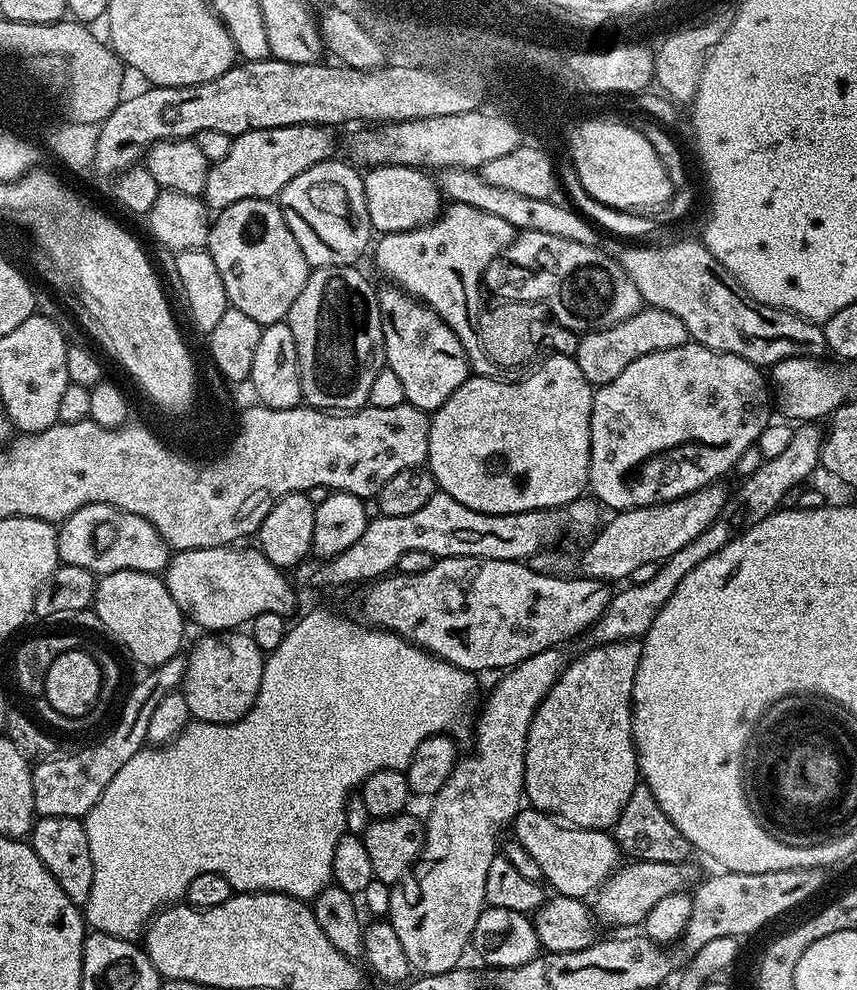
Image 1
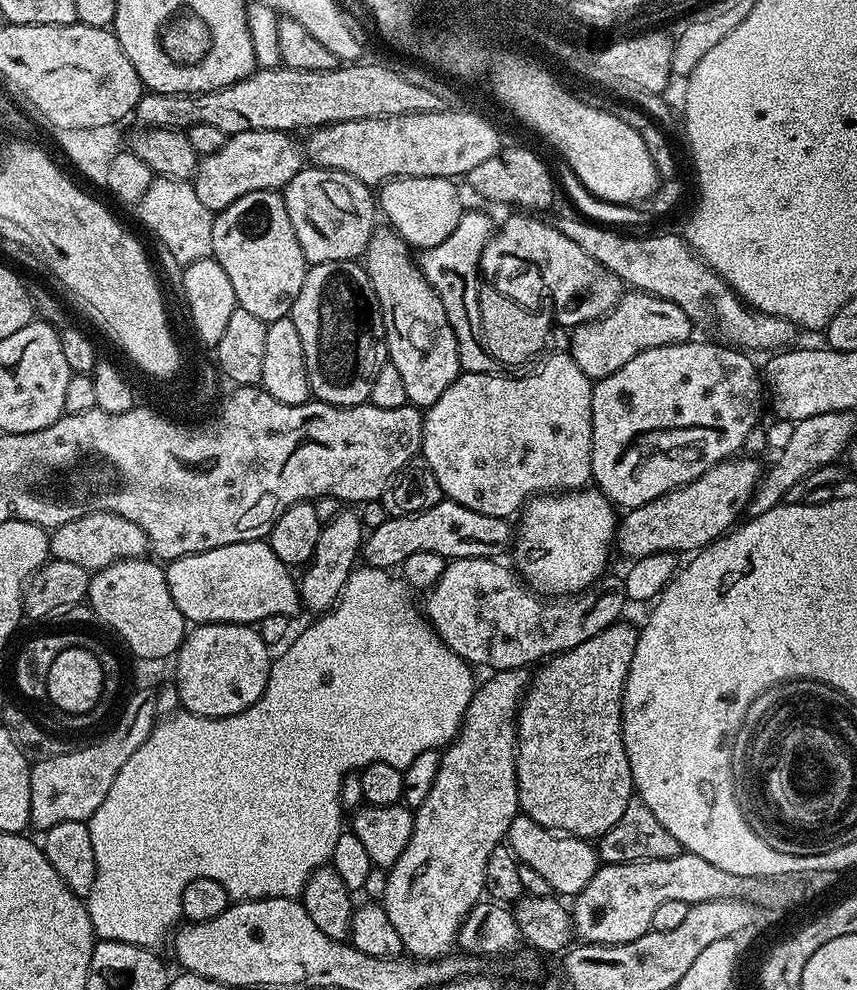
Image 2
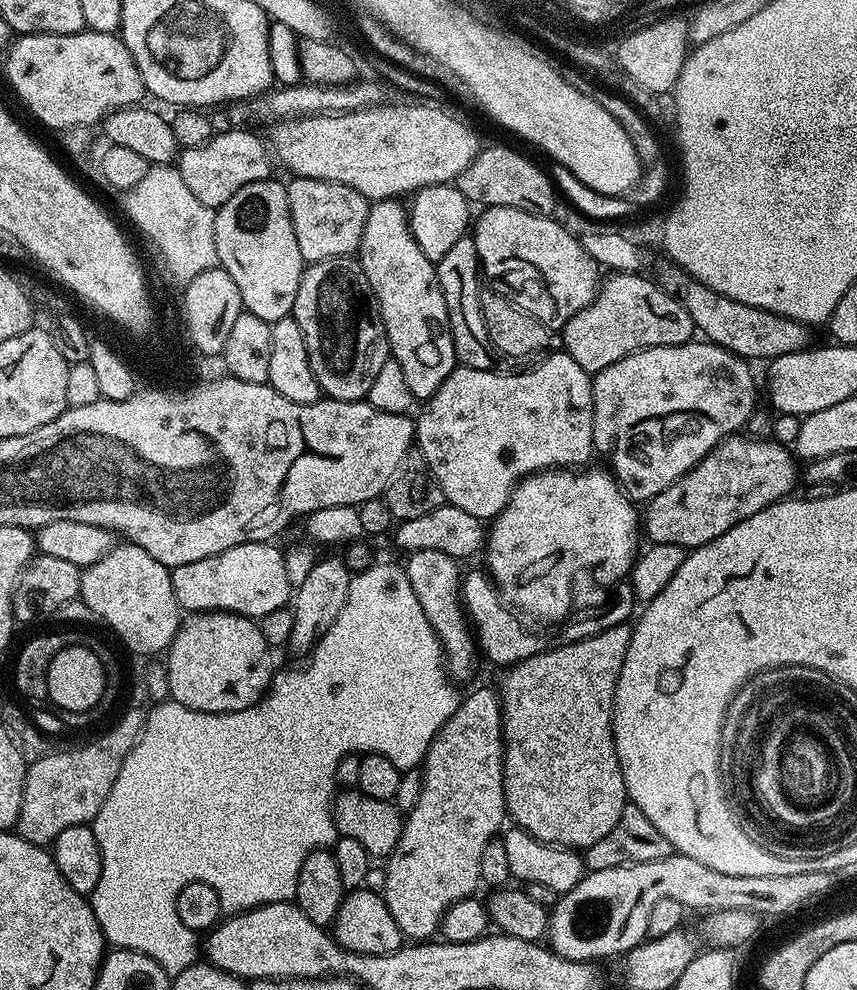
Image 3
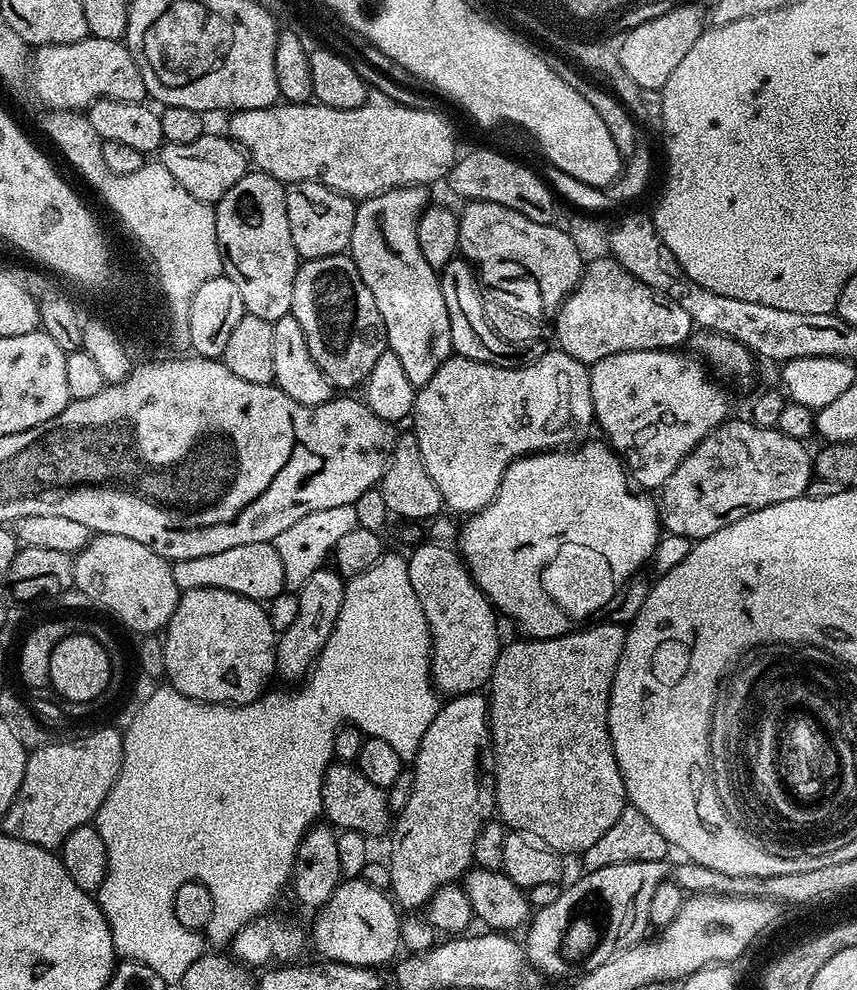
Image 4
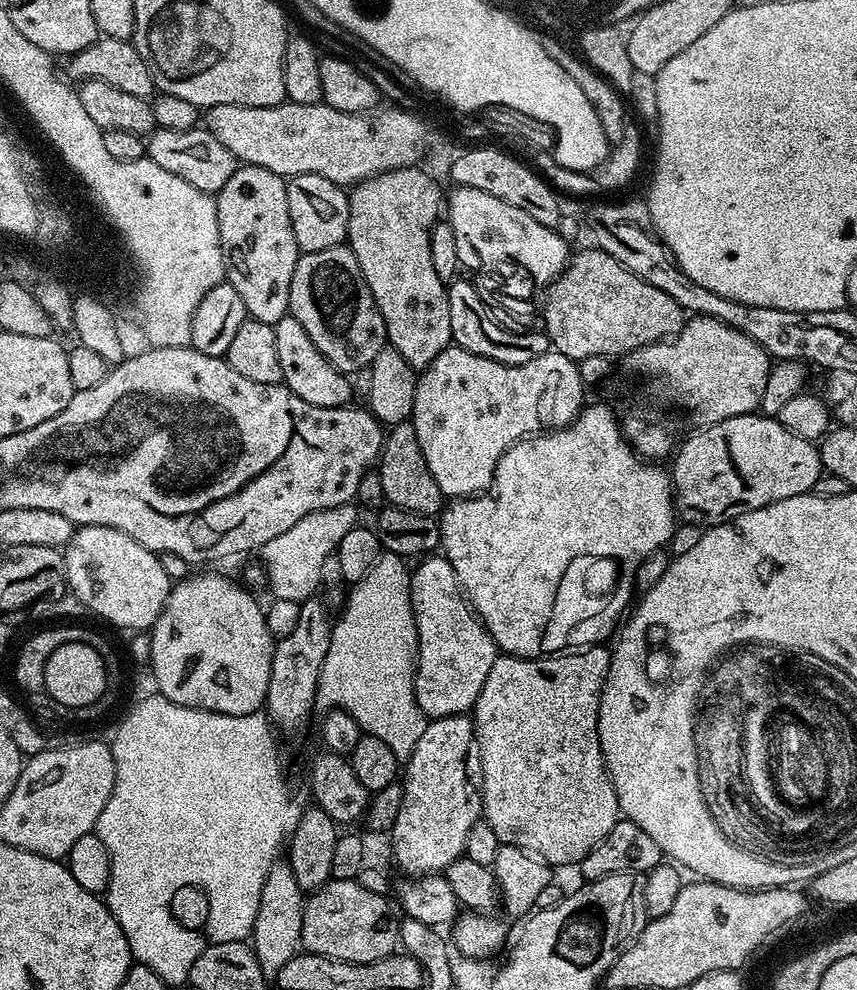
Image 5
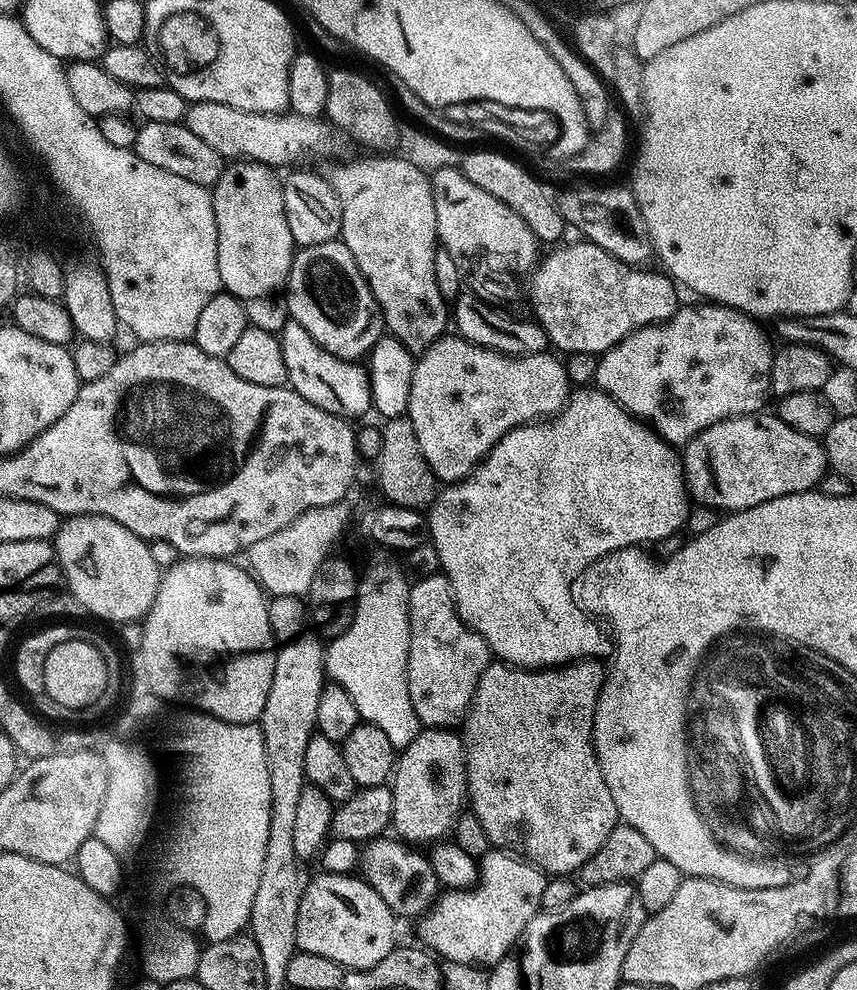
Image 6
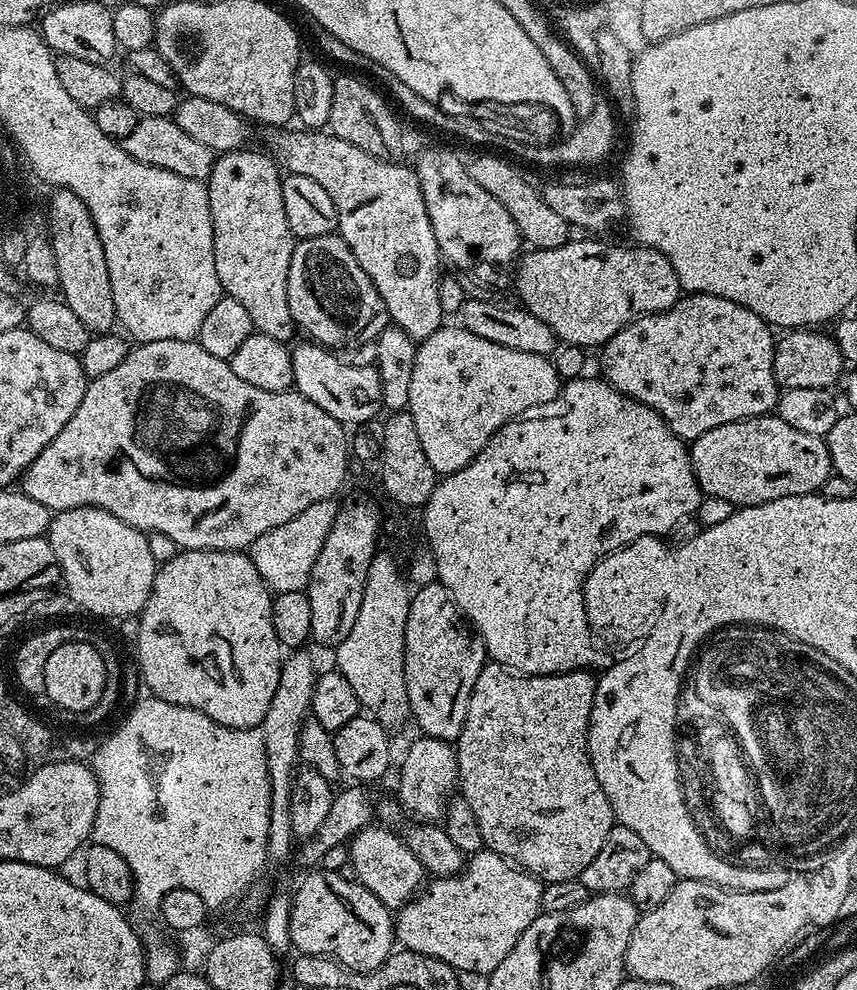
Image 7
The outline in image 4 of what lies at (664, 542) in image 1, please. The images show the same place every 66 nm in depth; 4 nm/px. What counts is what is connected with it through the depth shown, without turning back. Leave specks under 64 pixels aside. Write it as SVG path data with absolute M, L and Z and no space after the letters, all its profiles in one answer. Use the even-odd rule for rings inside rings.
M732 418L720 424L706 438L702 438L690 454L686 454L678 470L674 470L674 474L670 474L664 483L664 504L662 500L658 508L663 531L674 536L685 536L695 542L722 530L722 526L730 526L730 522L738 522L738 518L746 518L746 514L754 510L805 495L808 483L814 479L814 456L811 451L808 453L808 446L803 440L782 434L777 427L759 428L748 418Z

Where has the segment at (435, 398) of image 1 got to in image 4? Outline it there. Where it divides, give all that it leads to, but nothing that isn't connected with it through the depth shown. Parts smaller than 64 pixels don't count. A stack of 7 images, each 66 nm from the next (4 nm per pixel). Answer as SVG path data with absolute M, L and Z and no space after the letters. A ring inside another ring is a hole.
M409 184L406 188L387 188L377 196L359 201L356 204L354 234L350 245L350 255L362 274L362 282L366 282L370 294L374 294L374 302L378 302L378 314L382 314L382 322L386 326L388 347L391 352L398 354L398 362L402 362L410 382L417 386L430 382L438 366L442 366L442 362L453 355L446 298L442 298L437 269L432 268L426 258L422 258L416 229L421 214L430 204L428 192L427 187Z

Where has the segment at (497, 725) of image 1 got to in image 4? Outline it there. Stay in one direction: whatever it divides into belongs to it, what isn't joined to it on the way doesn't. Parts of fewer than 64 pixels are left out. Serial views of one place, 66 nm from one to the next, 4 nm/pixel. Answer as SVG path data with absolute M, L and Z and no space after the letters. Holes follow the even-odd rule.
M467 692L465 696L456 696L447 702L441 703L436 710L434 722L430 722L430 726L426 726L426 734L422 734L422 742L416 751L416 759L411 761L410 775L412 778L412 793L406 802L406 806L395 817L394 827L391 829L392 849L388 852L388 880L392 883L390 887L390 895L401 909L404 908L420 908L423 909L427 905L428 899L439 890L445 888L448 884L455 884L463 877L469 868L473 867L472 851L474 850L474 838L478 838L478 830L482 830L482 826L488 823L494 812L494 796L491 791L484 789L484 784L480 781L480 751L485 751L486 745L490 740L490 729L488 726L488 701L480 692Z

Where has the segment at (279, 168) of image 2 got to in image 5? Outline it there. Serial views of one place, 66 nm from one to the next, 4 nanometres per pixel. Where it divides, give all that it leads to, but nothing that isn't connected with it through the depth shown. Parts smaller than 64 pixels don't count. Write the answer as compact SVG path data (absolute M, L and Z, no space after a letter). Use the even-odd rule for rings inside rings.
M197 126L190 130L174 130L157 127L146 140L147 159L158 162L162 170L170 170L170 174L178 174L182 182L190 182L203 192L217 193L230 182L230 174L234 174L238 161L214 134L208 132L207 127Z

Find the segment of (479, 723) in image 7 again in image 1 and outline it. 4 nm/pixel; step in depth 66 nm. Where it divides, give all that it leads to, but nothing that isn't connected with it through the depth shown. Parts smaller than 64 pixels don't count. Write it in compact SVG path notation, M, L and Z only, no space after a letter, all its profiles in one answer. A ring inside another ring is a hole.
M640 640L589 647L560 673L530 722L524 755L527 803L573 828L611 829L640 780L632 741L632 687Z

